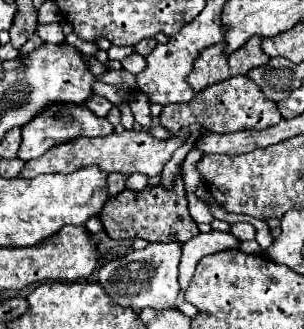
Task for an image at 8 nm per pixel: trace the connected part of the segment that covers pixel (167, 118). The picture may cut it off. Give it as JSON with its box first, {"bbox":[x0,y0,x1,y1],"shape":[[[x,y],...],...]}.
{"bbox":[159,76,281,134],"shape":[[[235,76],[231,80],[211,84],[203,88],[203,92],[197,92],[189,102],[165,106],[159,114],[159,122],[173,134],[179,128],[189,126],[193,122],[201,124],[209,132],[223,134],[223,132],[239,132],[239,130],[265,130],[269,126],[279,124],[279,120],[281,120],[281,112],[277,108],[277,102],[263,96],[261,88],[257,88],[257,84],[247,76]]]}

